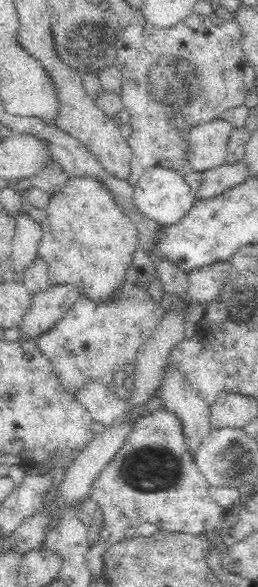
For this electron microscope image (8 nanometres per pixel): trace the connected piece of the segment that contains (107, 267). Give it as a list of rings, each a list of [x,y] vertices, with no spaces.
[[[81,176],[81,177],[69,177],[66,181],[62,182],[62,187],[58,192],[55,192],[49,200],[48,207],[44,212],[44,218],[40,221],[40,227],[42,228],[42,238],[38,243],[37,254],[45,260],[48,265],[48,276],[51,284],[70,284],[82,291],[82,296],[88,297],[92,300],[104,300],[111,297],[124,282],[124,275],[130,262],[132,262],[133,254],[138,250],[137,244],[137,229],[132,223],[132,220],[127,216],[125,211],[116,203],[116,197],[112,193],[112,189],[104,184],[102,181],[96,179],[93,176]]]

